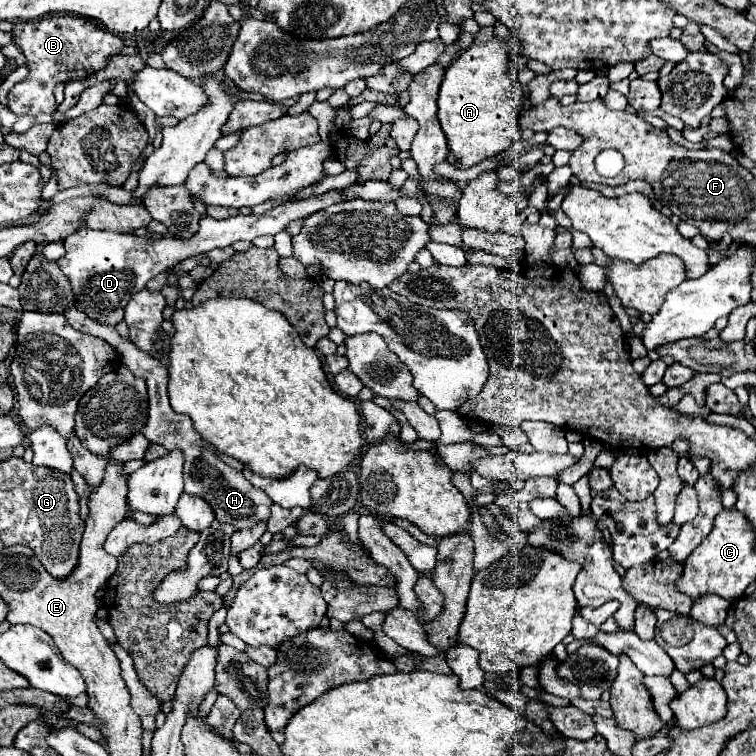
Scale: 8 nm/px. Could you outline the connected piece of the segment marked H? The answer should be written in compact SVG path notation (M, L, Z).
M70 308L66 312L66 320L70 326L74 326L76 330L84 332L84 334L92 334L92 336L98 336L102 340L106 340L108 344L112 344L112 348L120 354L122 358L122 364L130 368L130 372L134 376L140 376L146 380L148 384L148 402L150 402L150 414L148 414L148 420L142 428L142 434L150 440L150 442L156 442L156 444L162 444L164 448L168 450L174 450L174 448L180 448L186 456L186 462L184 462L184 492L188 494L196 494L196 496L202 496L214 510L216 518L222 520L222 522L230 522L236 530L244 530L244 528L252 528L254 524L262 522L262 520L268 520L270 518L270 506L272 506L272 500L268 498L266 492L254 488L244 476L242 472L230 468L228 464L224 464L216 452L204 448L204 440L202 436L198 436L198 432L194 430L194 424L192 420L186 416L186 414L176 414L172 408L170 408L170 402L168 402L168 370L162 366L160 360L154 360L150 358L146 352L138 350L130 340L122 338L118 334L116 328L110 328L98 320L90 320L84 312L78 312L76 308Z

